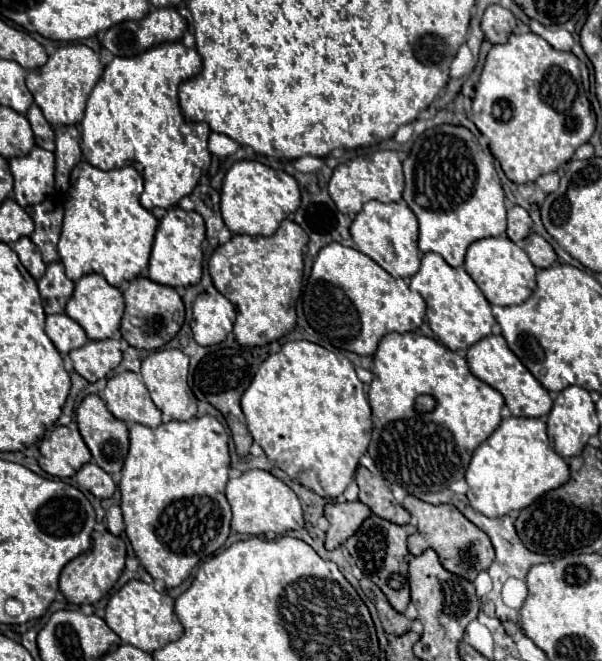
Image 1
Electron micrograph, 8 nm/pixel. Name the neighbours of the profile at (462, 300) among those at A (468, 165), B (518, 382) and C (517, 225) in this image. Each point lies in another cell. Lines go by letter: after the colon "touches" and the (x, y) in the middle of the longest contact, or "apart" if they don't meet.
A: touches (442, 259)
B: touches (479, 339)
C: apart

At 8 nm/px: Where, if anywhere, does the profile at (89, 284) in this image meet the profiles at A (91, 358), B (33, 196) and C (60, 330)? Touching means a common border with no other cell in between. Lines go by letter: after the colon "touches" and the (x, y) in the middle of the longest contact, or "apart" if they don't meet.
A: touches (101, 339)
B: apart
C: touches (78, 323)

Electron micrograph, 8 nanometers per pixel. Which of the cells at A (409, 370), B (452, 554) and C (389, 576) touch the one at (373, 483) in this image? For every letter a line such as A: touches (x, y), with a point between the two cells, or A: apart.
A: touches (384, 479)
B: touches (407, 510)
C: touches (390, 521)

